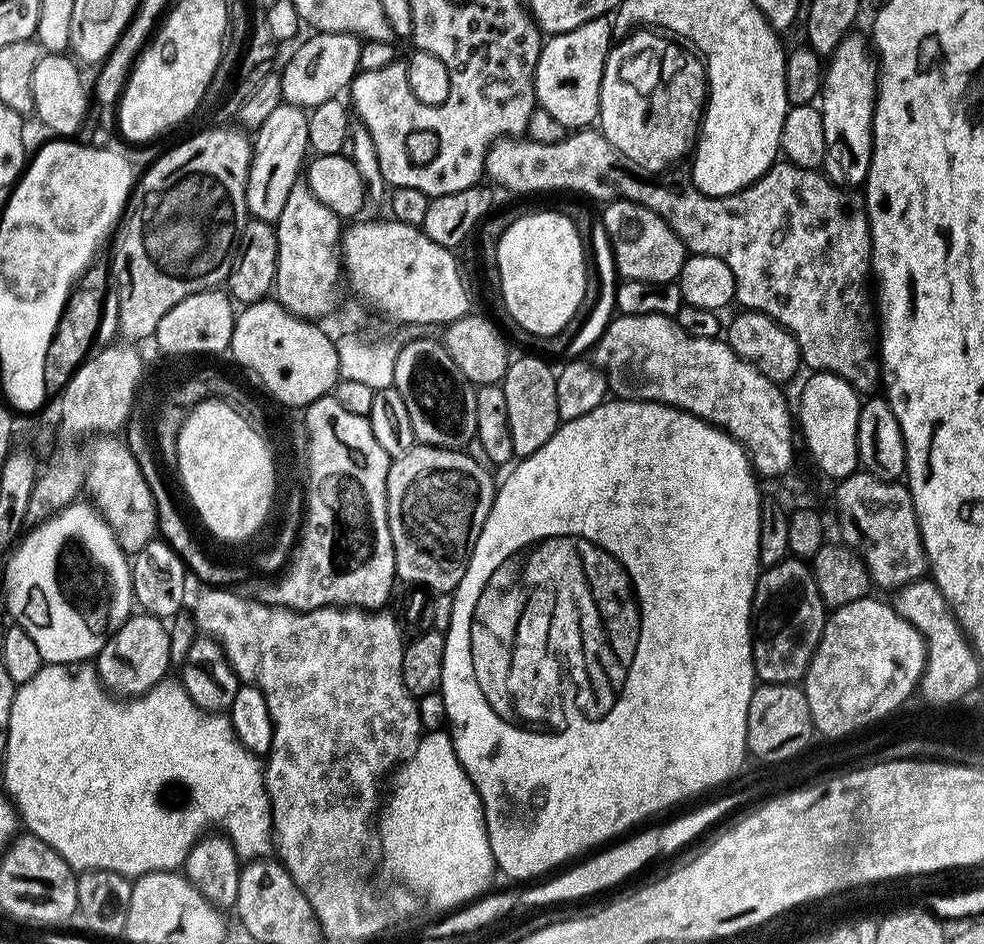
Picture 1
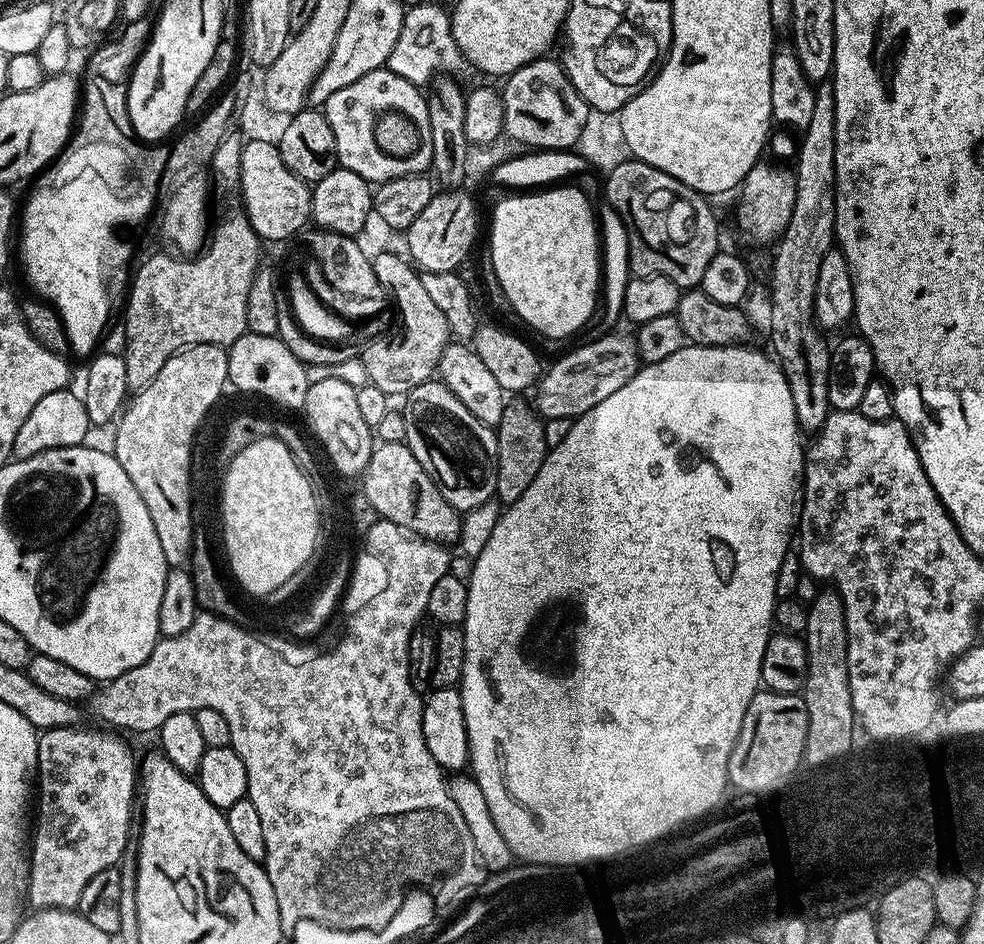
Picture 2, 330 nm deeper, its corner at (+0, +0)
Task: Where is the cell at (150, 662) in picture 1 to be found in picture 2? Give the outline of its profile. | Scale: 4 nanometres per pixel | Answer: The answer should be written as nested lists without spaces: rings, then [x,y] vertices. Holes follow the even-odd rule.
[[[80,727],[50,728],[38,736],[36,766],[40,817],[37,820],[35,817],[34,835],[30,840],[26,893],[27,899],[33,900],[36,906],[75,909],[86,882],[90,882],[94,874],[102,874],[102,870],[117,867],[129,843],[128,822],[132,818],[132,791],[136,788],[136,760],[123,735],[112,730],[99,732],[96,728]]]

